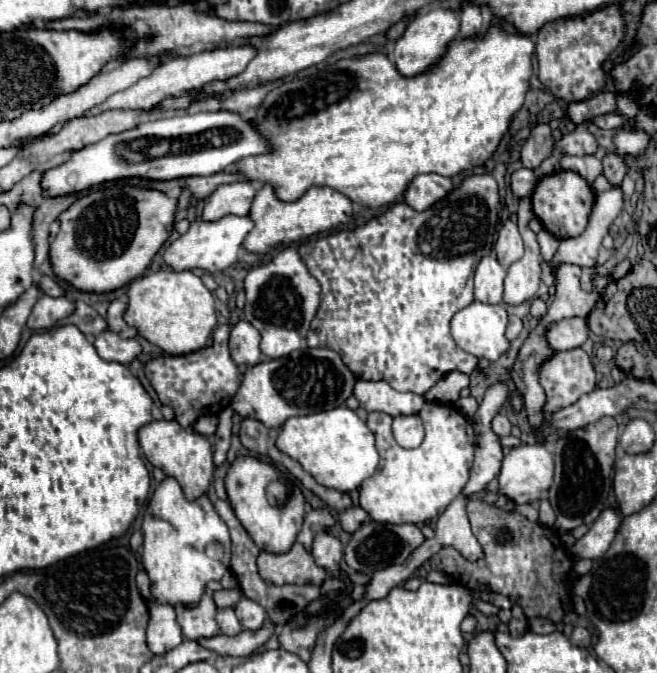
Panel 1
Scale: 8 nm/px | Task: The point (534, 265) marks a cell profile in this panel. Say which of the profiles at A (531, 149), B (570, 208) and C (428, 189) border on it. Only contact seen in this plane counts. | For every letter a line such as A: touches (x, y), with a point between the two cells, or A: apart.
A: apart
B: touches (532, 208)
C: apart

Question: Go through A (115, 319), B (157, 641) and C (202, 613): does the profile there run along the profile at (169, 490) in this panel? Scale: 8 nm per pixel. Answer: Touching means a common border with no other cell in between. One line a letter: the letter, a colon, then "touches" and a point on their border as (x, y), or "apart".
A: apart
B: touches (165, 602)
C: touches (194, 603)

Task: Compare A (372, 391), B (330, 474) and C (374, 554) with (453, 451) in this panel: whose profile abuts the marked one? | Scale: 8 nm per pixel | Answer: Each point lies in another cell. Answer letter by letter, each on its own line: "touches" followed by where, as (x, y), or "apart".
A: touches (380, 412)
B: touches (376, 450)
C: touches (391, 523)

